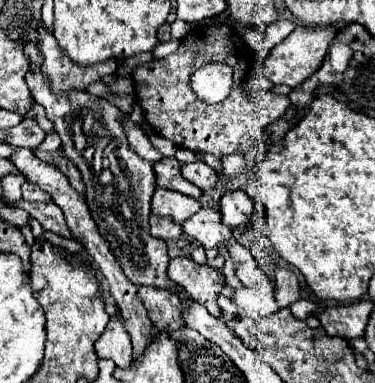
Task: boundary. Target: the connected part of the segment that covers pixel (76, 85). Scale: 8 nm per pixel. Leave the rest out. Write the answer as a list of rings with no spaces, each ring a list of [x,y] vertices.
[[[40,21],[38,25],[38,39],[40,47],[44,53],[44,63],[42,63],[42,73],[48,75],[50,85],[56,93],[70,91],[70,89],[86,89],[90,83],[100,81],[104,75],[112,75],[116,71],[116,59],[88,65],[88,67],[78,67],[72,65],[68,55],[62,53],[58,47],[56,37],[46,29],[46,25]]]

